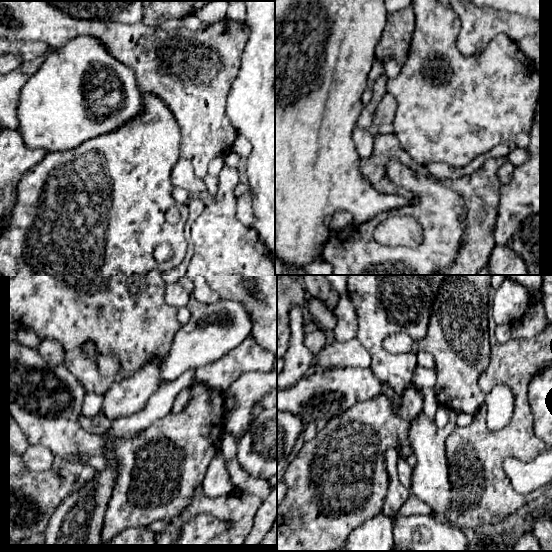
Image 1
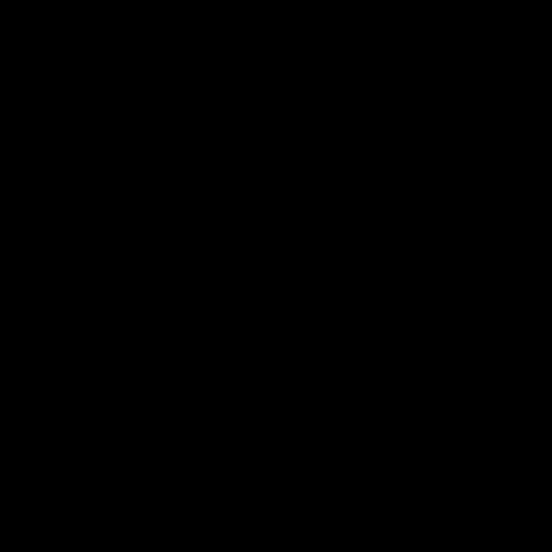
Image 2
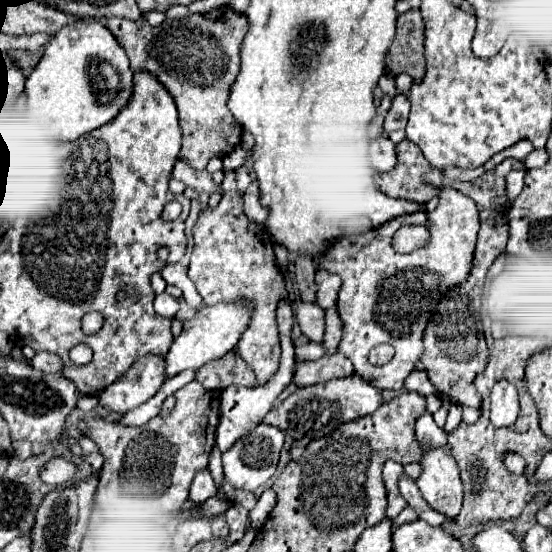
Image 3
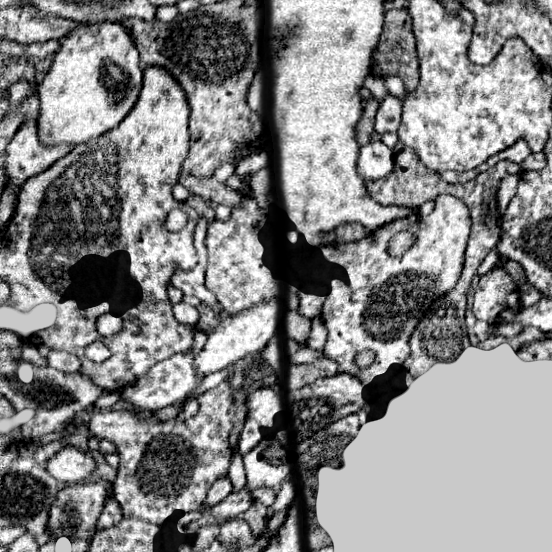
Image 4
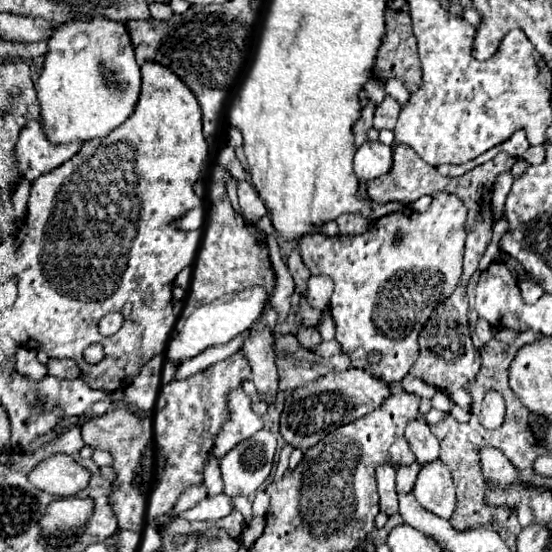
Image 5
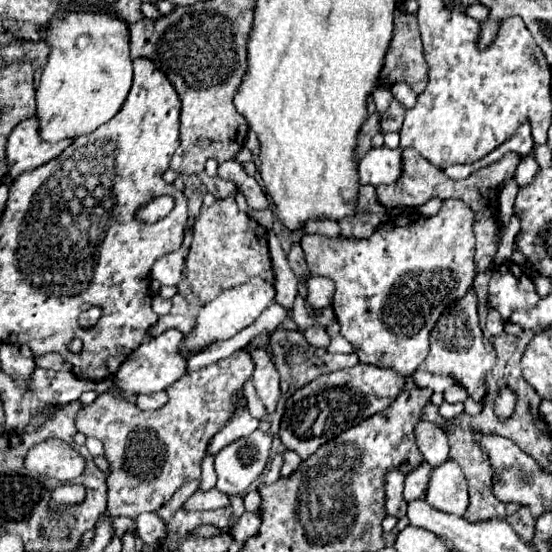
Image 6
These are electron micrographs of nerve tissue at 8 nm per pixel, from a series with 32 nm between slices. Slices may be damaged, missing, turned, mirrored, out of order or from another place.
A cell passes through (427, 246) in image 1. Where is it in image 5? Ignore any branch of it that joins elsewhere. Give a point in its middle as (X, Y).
(387, 285)

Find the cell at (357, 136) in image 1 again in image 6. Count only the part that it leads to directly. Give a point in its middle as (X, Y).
(381, 166)

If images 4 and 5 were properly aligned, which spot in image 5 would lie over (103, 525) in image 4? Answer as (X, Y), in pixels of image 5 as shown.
(94, 537)

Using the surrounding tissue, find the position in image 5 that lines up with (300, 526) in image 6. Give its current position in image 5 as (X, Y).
(303, 523)

